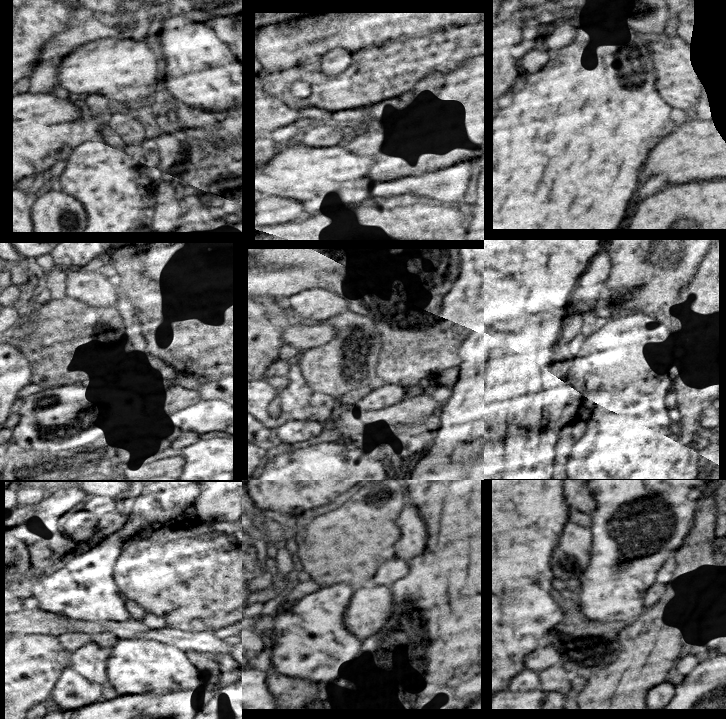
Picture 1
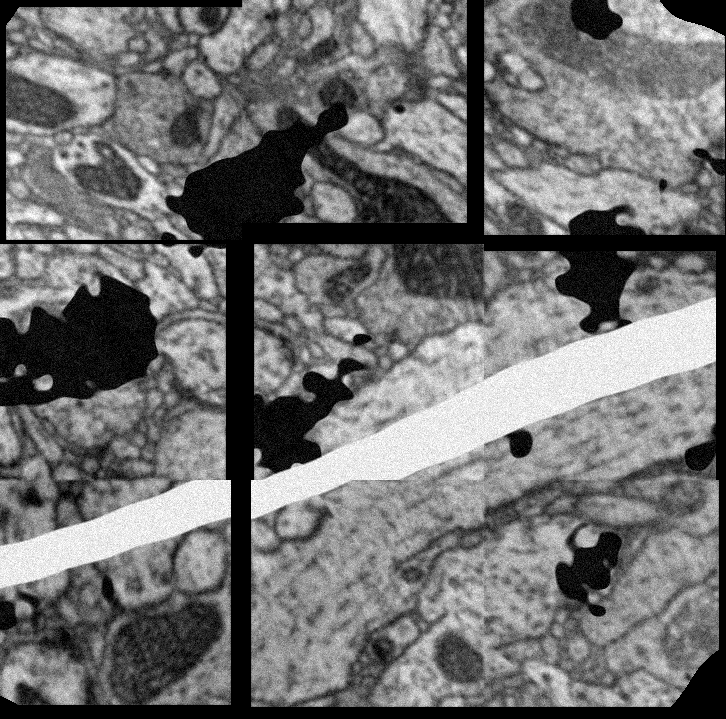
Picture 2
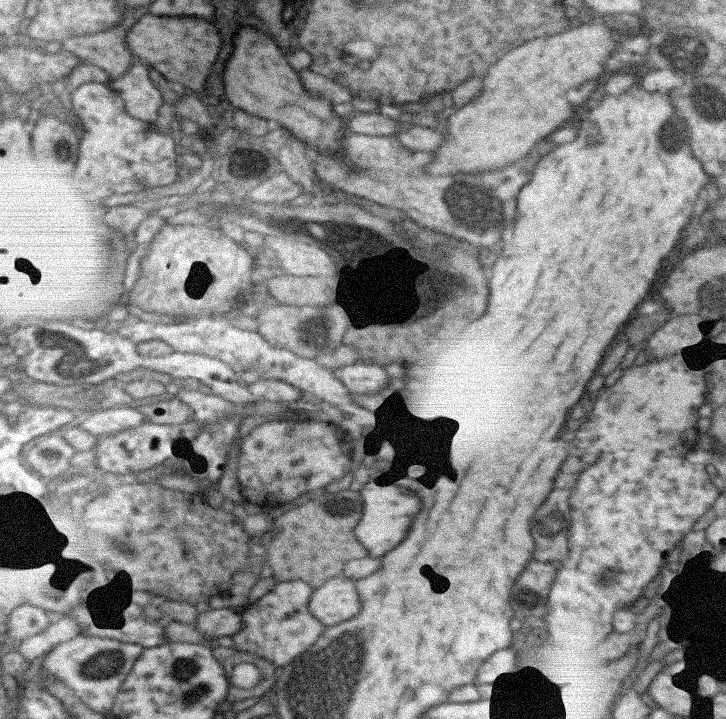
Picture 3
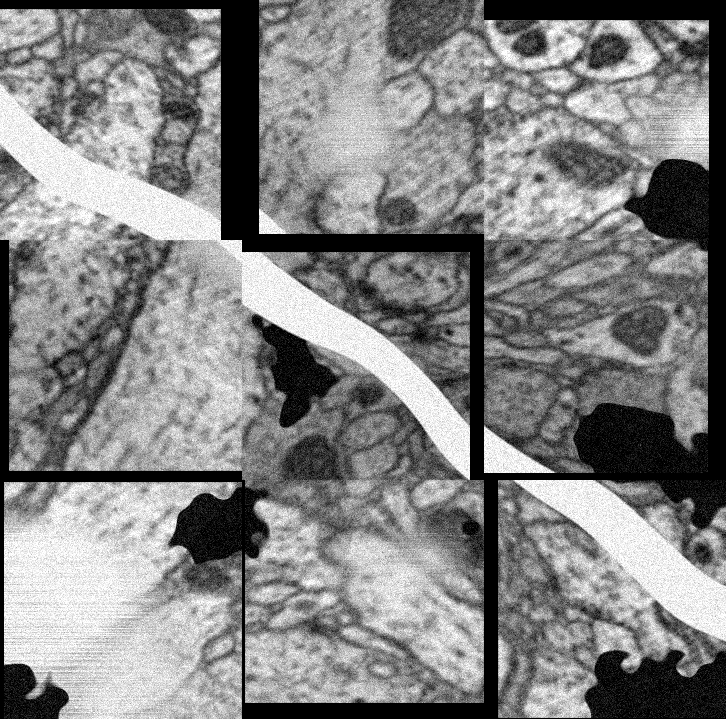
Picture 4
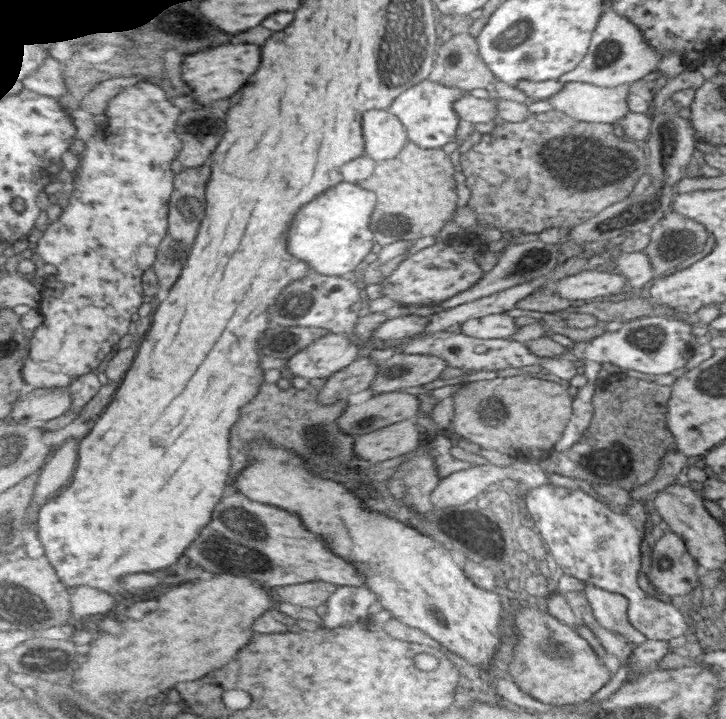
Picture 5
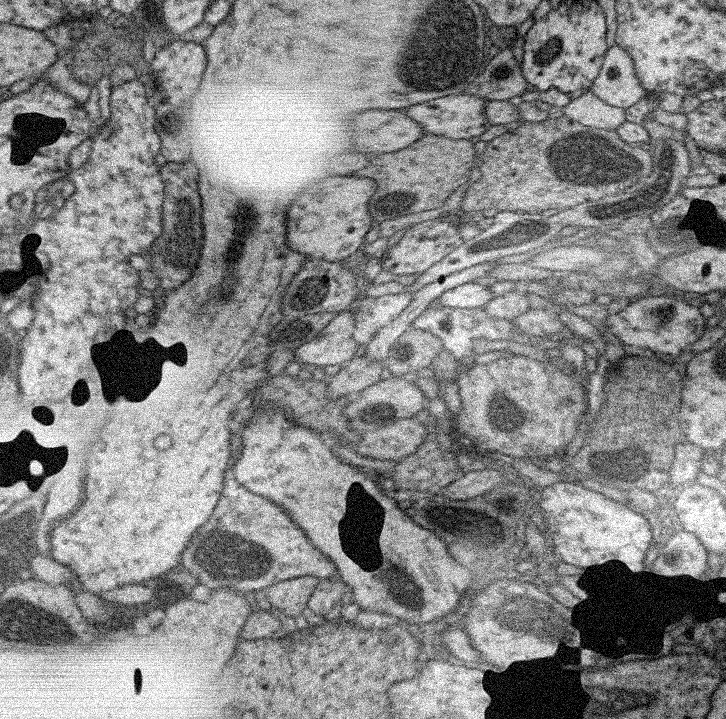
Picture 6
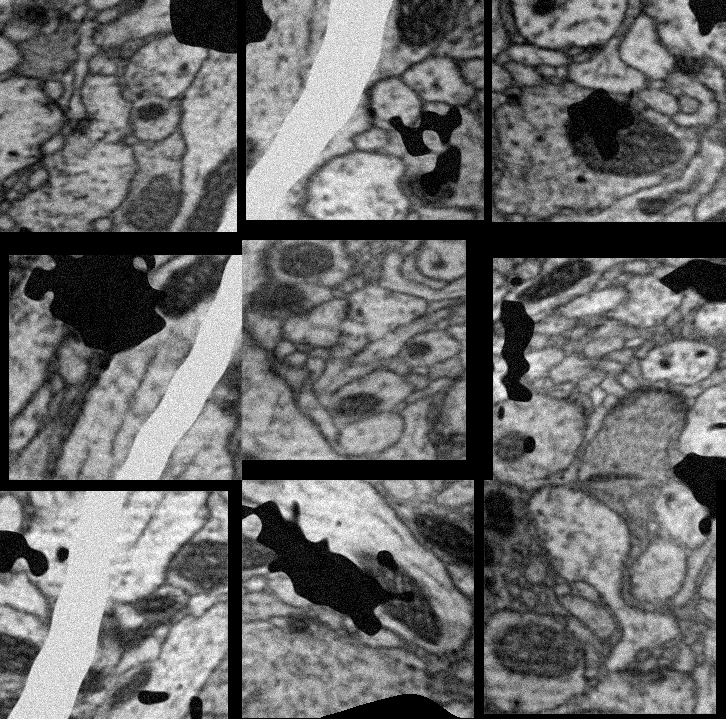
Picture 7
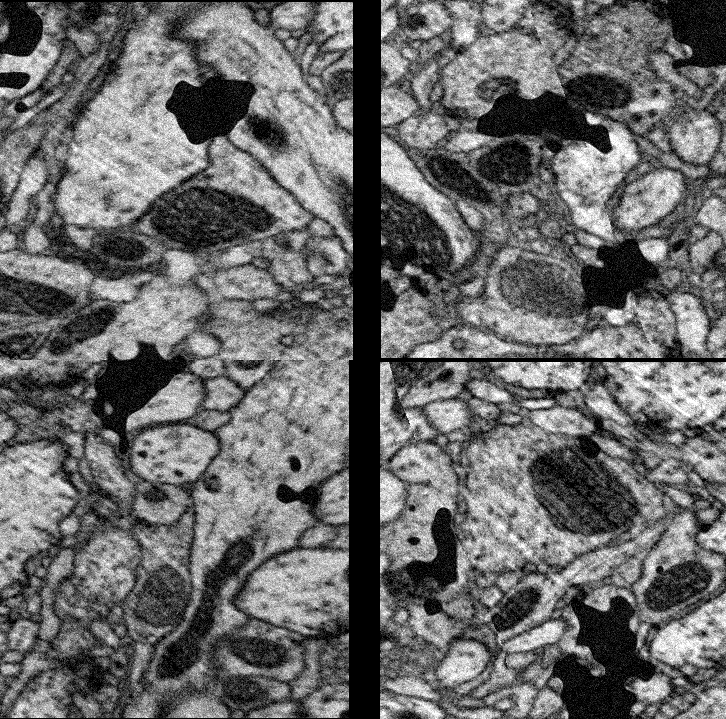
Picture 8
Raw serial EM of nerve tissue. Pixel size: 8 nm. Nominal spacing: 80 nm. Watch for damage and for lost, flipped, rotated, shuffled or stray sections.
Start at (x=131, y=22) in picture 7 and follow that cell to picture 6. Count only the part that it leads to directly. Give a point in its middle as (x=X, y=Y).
(x=180, y=9)

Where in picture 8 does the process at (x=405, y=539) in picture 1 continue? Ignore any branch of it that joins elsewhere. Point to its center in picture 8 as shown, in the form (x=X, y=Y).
(x=303, y=590)

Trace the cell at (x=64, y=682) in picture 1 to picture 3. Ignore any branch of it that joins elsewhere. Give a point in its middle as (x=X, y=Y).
(x=27, y=620)

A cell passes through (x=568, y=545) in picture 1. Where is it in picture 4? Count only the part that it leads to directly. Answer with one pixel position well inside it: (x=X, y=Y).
(x=179, y=112)

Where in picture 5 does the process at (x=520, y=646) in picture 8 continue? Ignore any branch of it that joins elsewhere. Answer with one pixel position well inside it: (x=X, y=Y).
(x=591, y=284)

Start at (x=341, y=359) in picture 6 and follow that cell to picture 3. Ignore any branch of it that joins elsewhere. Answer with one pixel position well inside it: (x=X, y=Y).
(x=367, y=378)

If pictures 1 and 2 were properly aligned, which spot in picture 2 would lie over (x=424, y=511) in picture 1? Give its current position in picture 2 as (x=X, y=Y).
(x=316, y=508)

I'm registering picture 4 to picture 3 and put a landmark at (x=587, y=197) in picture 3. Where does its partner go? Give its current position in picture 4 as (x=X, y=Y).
(x=125, y=551)

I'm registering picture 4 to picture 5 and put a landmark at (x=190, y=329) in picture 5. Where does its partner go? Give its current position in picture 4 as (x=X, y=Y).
(x=184, y=314)

